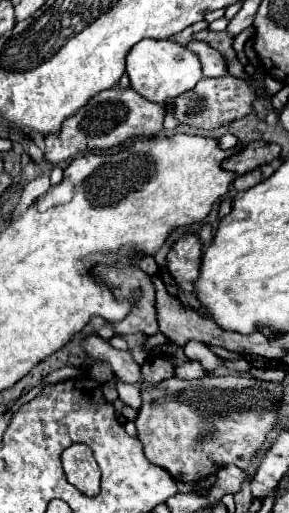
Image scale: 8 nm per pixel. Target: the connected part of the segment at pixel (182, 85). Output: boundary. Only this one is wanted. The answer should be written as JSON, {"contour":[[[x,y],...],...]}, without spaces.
{"contour":[[[144,39],[134,45],[134,49],[126,57],[126,73],[130,77],[130,87],[154,103],[166,103],[174,99],[194,89],[194,85],[202,79],[202,67],[198,63],[198,57],[184,45],[174,43],[172,39]]]}

